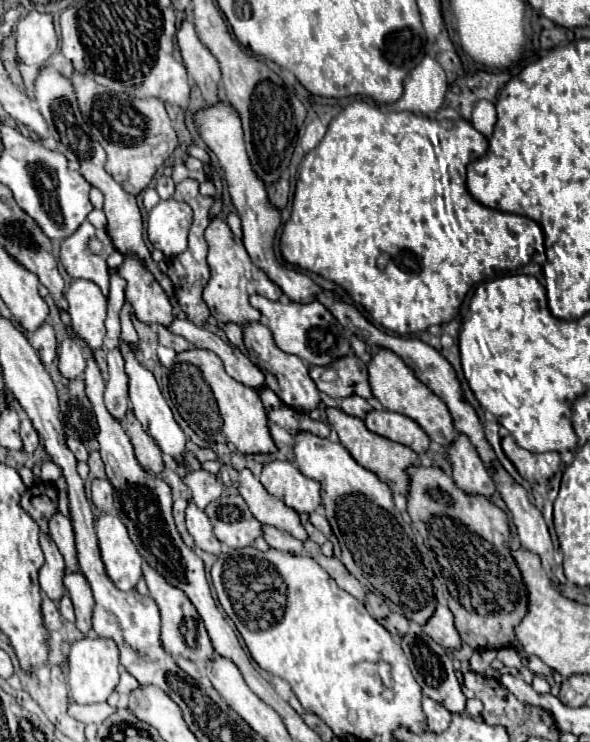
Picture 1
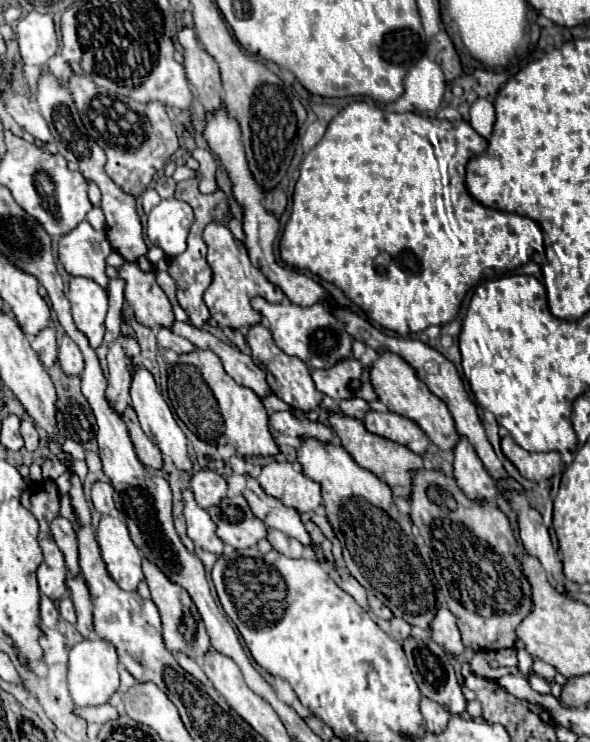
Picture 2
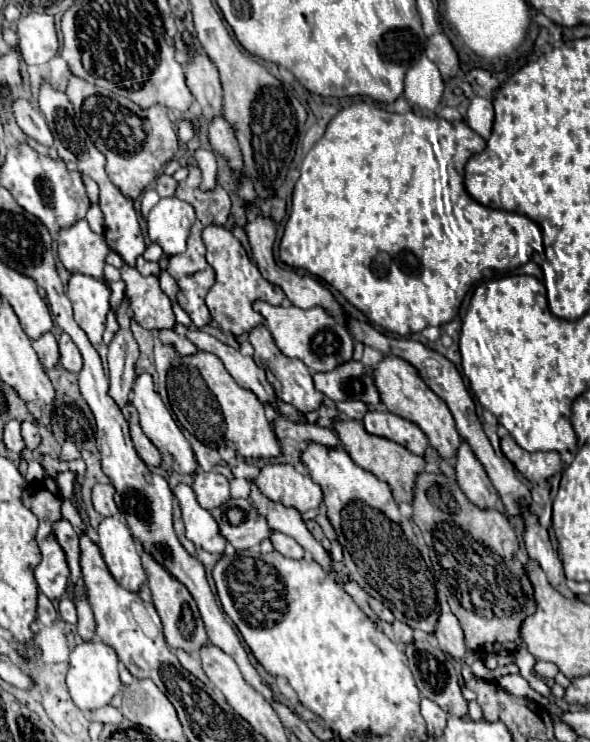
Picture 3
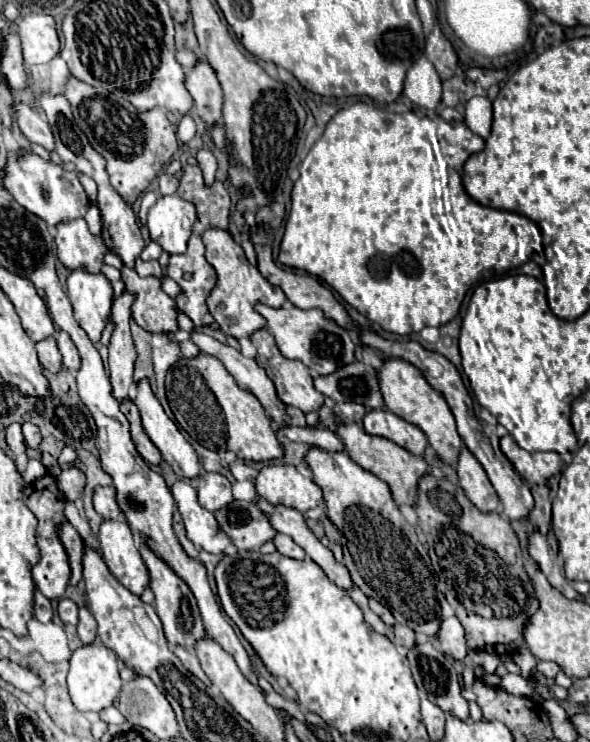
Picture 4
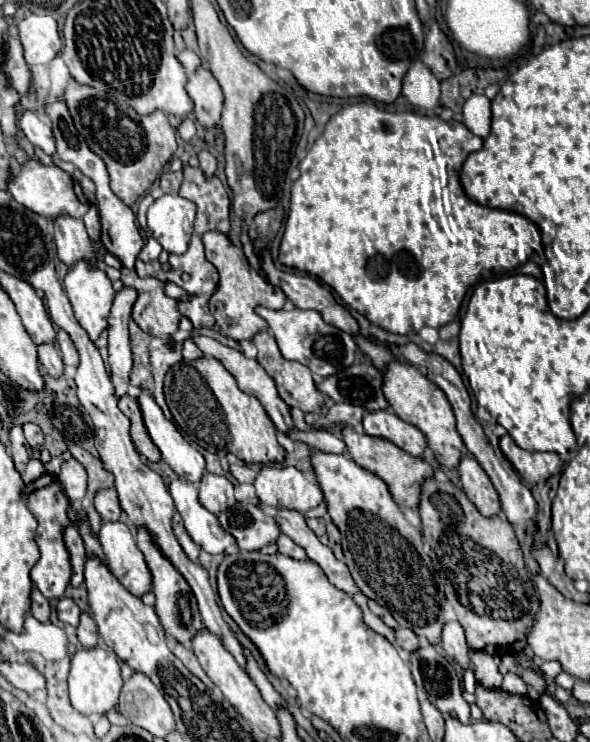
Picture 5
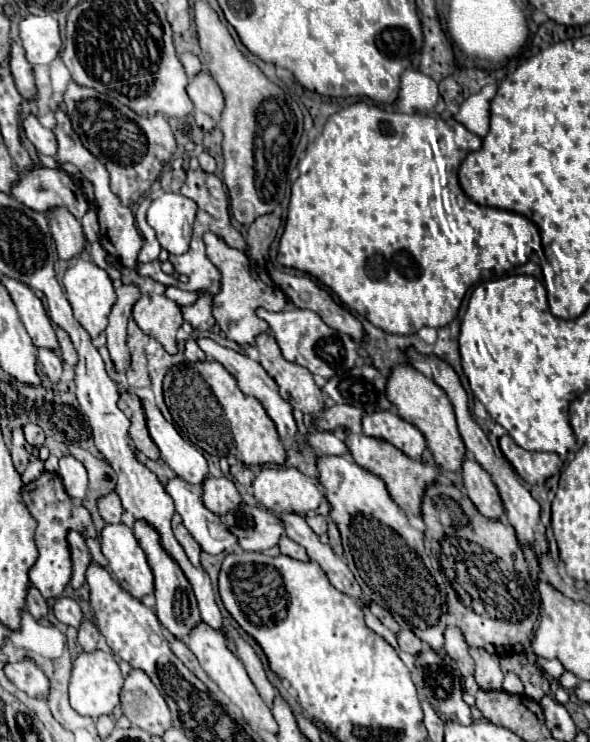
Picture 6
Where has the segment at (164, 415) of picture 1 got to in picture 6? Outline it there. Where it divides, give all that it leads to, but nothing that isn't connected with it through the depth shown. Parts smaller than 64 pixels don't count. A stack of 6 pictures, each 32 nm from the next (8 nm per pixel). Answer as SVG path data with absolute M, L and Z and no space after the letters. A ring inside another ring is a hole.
M144 400L144 412L148 418L148 430L156 446L160 448L162 460L180 476L182 480L190 484L202 484L210 472L204 456L192 448L178 432L176 428L164 420L160 410Z

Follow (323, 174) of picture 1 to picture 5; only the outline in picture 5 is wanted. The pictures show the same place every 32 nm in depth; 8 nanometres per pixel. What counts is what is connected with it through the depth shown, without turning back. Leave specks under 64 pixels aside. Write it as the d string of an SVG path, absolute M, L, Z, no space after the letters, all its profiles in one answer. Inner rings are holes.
M356 102L352 106L342 108L328 120L322 136L312 144L312 150L308 150L306 158L298 166L300 178L292 184L290 212L288 212L288 220L285 220L284 234L280 242L280 256L278 256L280 264L318 276L324 284L334 288L334 292L350 308L358 310L372 324L384 328L386 332L408 334L412 330L418 332L424 326L438 328L452 322L460 310L460 304L468 288L476 286L480 280L486 280L486 272L487 274L489 272L493 278L500 278L512 270L522 272L526 262L531 261L542 266L547 260L540 230L534 226L534 222L530 222L526 216L520 216L516 212L506 212L496 208L492 210L488 206L480 206L474 200L470 200L462 190L459 178L462 162L470 152L476 152L480 148L482 148L482 138L474 136L462 122L456 122L456 120L447 122L439 116L428 117L414 112L388 112L368 102Z

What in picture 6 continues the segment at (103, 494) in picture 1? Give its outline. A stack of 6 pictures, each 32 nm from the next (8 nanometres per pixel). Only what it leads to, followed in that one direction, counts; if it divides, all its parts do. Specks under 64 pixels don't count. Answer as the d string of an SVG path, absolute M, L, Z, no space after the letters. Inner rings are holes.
M114 492L108 494L106 498L102 498L98 502L98 508L100 508L100 514L102 514L102 518L104 518L106 524L120 524L122 522L124 508L122 508L120 498Z

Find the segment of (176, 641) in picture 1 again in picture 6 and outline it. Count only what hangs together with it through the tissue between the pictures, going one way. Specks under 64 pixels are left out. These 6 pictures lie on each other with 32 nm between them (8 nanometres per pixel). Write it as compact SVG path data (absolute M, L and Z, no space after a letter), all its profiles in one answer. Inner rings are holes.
M136 520L134 522L134 534L140 540L140 546L144 548L146 556L148 556L148 562L152 566L152 572L154 572L156 616L172 636L184 640L188 636L188 632L202 620L200 610L196 606L192 586L188 584L188 578L184 576L184 572L180 570L176 560L172 560L172 556L168 556L168 552L164 552L164 546L160 544L160 536L156 536L156 530L150 524L144 524L144 520Z

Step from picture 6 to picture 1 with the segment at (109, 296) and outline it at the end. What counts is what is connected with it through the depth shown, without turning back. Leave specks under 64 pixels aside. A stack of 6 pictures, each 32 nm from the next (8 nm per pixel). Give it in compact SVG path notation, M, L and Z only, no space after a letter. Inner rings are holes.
M72 280L68 292L68 314L72 318L72 328L78 338L86 340L92 350L98 350L102 346L106 328L106 296L102 294L100 286L92 280Z

